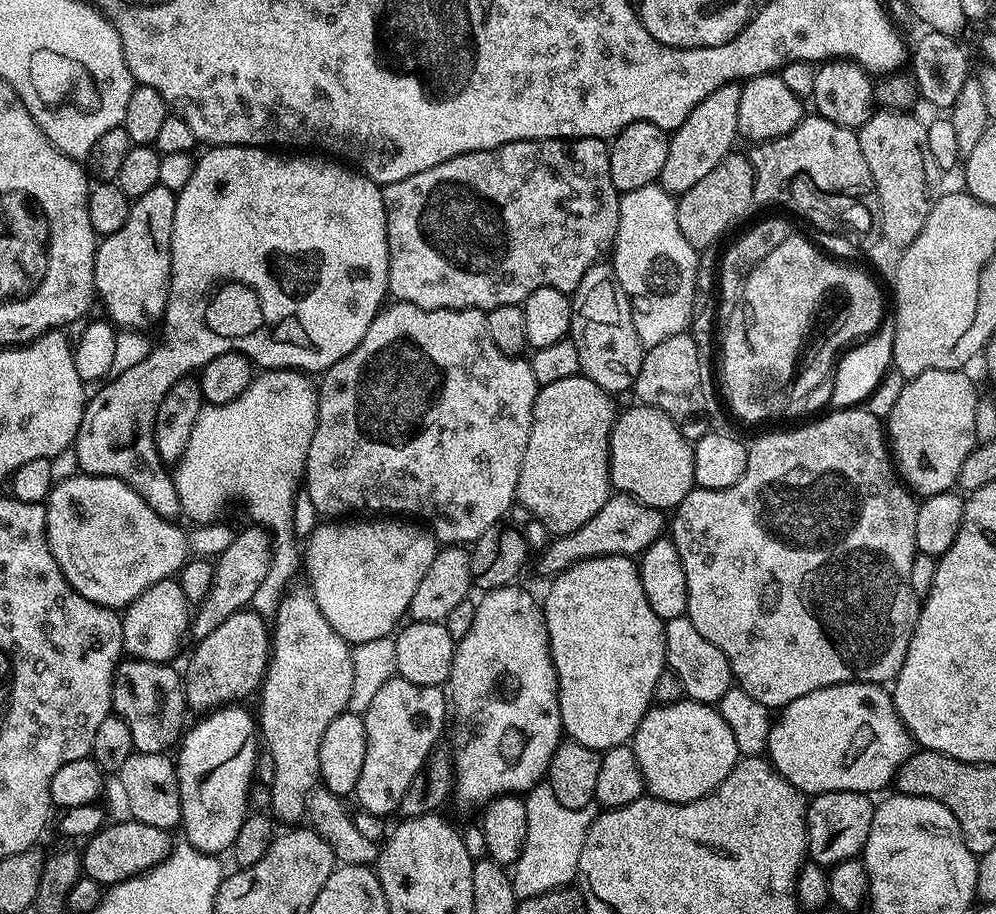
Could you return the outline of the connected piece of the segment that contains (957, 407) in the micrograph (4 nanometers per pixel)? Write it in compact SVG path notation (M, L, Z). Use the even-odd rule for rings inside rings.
M926 370L911 377L905 383L898 402L894 402L894 410L890 410L886 417L886 436L890 441L890 452L898 475L917 497L953 491L960 479L962 462L966 462L966 454L970 454L970 450L978 443L974 430L978 393L966 373L964 370Z

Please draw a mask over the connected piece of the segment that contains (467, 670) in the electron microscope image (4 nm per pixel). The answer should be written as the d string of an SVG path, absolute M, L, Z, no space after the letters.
M509 586L507 588L494 588L483 593L484 597L479 597L476 613L474 614L474 626L470 626L470 630L466 634L466 638L456 641L456 653L454 654L454 662L452 663L452 669L448 675L448 683L446 685L447 691L450 693L450 704L454 709L454 720L456 716L456 733L453 734L452 740L450 739L450 747L454 753L454 763L456 765L456 782L454 785L457 793L461 792L468 800L480 800L479 802L487 802L501 794L520 794L529 788L533 788L536 784L541 783L542 777L547 773L548 763L550 758L554 754L554 750L560 744L562 739L562 725L560 723L560 687L556 684L556 667L552 661L552 651L548 645L548 627L544 621L544 613L538 600L535 600L528 592L523 592L522 589L516 588L517 586Z

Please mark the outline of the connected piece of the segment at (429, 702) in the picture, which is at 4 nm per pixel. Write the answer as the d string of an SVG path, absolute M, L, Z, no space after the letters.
M396 674L378 690L363 714L366 762L362 762L362 774L354 793L354 800L364 807L361 809L367 815L388 818L391 812L399 809L406 790L410 790L426 758L441 739L440 731L447 716L449 719L450 704L443 687L418 686Z

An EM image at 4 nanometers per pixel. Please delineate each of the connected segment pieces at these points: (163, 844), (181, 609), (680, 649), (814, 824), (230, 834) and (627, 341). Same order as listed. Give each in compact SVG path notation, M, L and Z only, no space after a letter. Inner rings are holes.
M124 818L121 824L105 823L99 832L87 837L85 848L82 848L82 872L91 880L97 880L102 886L120 884L131 876L140 876L158 866L174 847L169 833L158 826L146 826L146 822L138 822Z
M171 578L154 583L134 598L122 612L122 638L124 652L129 657L155 664L175 661L176 651L184 636L190 632L190 605L182 594L179 579Z
M687 614L665 623L664 659L667 667L681 683L683 695L689 700L716 706L719 705L722 694L726 694L726 690L734 686L734 677L726 654L722 654L722 650L718 650L714 642L706 642L706 638L698 634L694 622L690 622Z
M822 792L811 797L808 804L808 856L811 863L821 866L831 866L843 860L855 860L861 855L866 846L866 838L872 829L876 804L873 797L866 792Z
M220 706L209 711L196 725L189 727L178 741L180 753L175 753L176 777L180 791L182 814L180 824L186 835L187 843L200 852L213 854L227 853L231 849L234 838L238 838L238 830L245 816L249 815L248 792L254 783L255 766L258 755L258 720L244 706Z
M597 262L582 274L575 292L570 296L572 302L572 331L570 339L578 346L580 371L602 390L609 394L624 392L635 385L638 370L644 361L646 351L634 330L632 303L616 277L611 263Z

